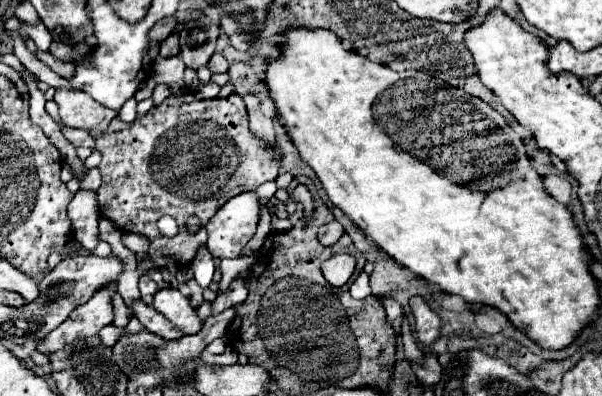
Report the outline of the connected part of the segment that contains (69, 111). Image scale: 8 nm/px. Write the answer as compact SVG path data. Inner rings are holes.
M57 90L53 100L59 106L61 122L69 128L103 132L117 116L117 112L97 104L89 94L81 90Z

